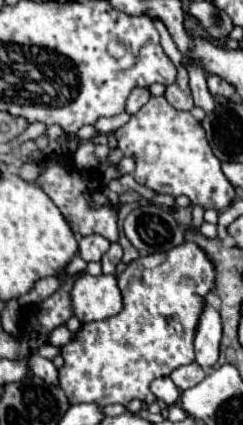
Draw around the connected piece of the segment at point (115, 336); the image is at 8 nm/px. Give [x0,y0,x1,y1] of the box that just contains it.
[59,241,213,403]

